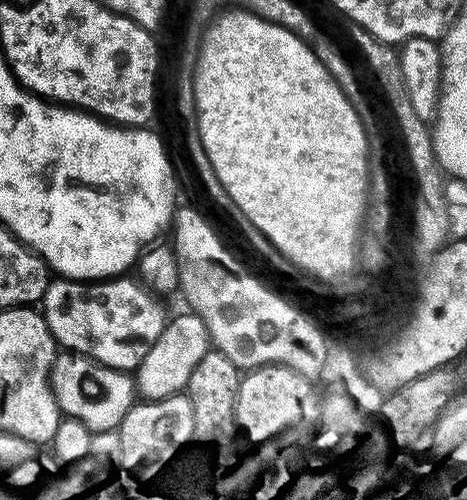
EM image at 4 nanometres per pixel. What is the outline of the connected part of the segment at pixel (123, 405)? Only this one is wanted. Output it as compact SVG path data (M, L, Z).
M57 353L52 365L52 391L60 405L61 415L82 420L93 435L100 436L107 430L119 431L120 421L138 401L133 375L127 370L107 367L85 354Z

